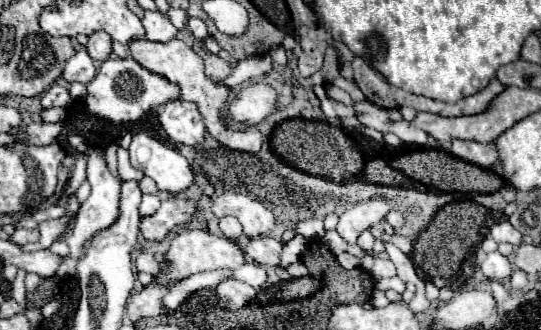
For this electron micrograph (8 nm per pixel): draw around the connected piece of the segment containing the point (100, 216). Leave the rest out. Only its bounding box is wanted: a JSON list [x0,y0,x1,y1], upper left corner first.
[58,149,120,277]

